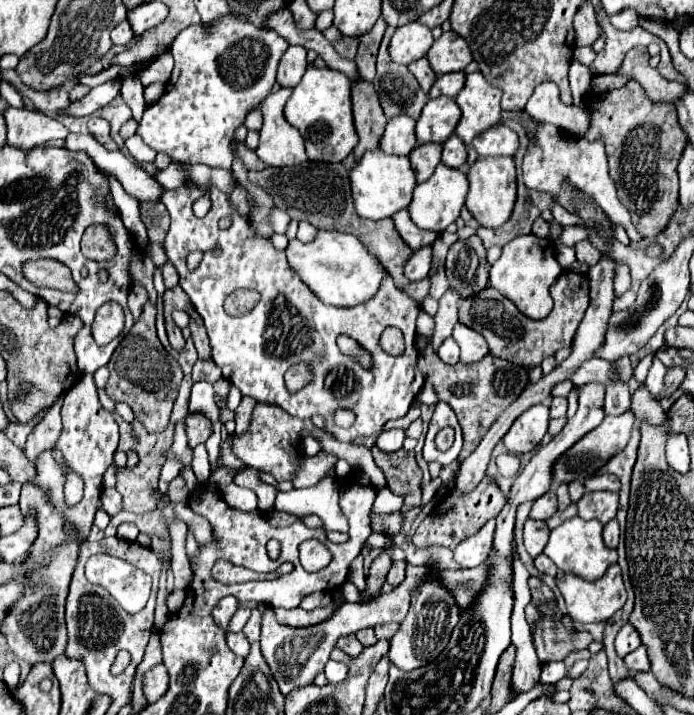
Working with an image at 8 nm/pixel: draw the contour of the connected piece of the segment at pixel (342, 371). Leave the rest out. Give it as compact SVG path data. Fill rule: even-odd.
M184 185L180 189L164 190L161 201L166 205L168 213L170 213L170 229L168 229L168 237L166 237L166 255L170 259L170 263L178 269L180 275L180 287L188 293L188 297L192 299L192 305L196 307L196 311L200 313L200 317L204 319L206 331L208 331L208 339L210 339L210 347L212 347L212 359L214 363L222 369L222 377L228 379L232 385L236 385L244 395L254 397L260 403L268 403L268 405L280 405L284 411L288 411L294 417L300 419L312 419L314 415L324 417L324 425L326 431L338 439L338 441L346 441L352 443L358 437L370 437L374 433L378 433L386 421L390 419L398 419L400 415L406 415L410 409L412 399L416 399L418 391L422 389L424 383L420 383L420 375L416 373L416 363L418 363L418 349L416 349L416 315L420 309L416 309L416 305L412 305L412 301L408 301L408 297L404 297L404 293L400 293L394 283L392 277L388 277L388 281L384 281L380 293L376 297L372 297L372 301L366 301L364 305L356 305L352 309L336 309L336 307L326 307L302 281L300 277L296 277L296 273L292 273L292 269L288 267L288 263L284 261L284 253L276 251L268 239L256 239L254 237L254 229L250 225L248 219L240 217L240 215L232 215L232 209L228 205L228 195L222 193L216 187L194 187L194 185ZM204 193L210 193L210 201L212 207L206 213L206 217L196 217L192 211L192 203L196 203L200 197L204 197ZM222 217L232 217L232 225L228 229L218 229L218 219ZM214 247L220 247L220 255L216 257L212 253ZM202 249L204 257L200 261L200 265L190 271L186 267L186 257L188 253ZM236 289L256 289L262 295L262 301L248 313L242 317L230 317L224 311L224 299L234 293ZM394 325L398 329L402 329L404 339L406 339L406 351L398 357L388 355L378 339L380 333L388 327ZM338 333L350 333L364 349L372 351L374 359L376 359L376 367L374 369L364 369L360 363L352 361L350 357L342 355L336 347L336 335ZM300 361L308 361L314 363L314 377L318 377L318 381L310 381L308 387L296 391L296 393L288 393L286 385L284 385L284 373L290 365L300 363ZM336 407L348 407L356 413L356 423L352 429L340 429L332 423L332 413Z

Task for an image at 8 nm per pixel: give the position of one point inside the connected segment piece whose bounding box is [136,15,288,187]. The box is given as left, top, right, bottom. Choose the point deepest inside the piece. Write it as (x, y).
(223, 70)

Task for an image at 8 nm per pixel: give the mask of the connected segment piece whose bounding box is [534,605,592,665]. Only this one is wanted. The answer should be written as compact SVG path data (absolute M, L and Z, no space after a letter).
M552 605L540 609L540 613L544 613L544 617L536 623L534 647L542 665L550 661L562 661L572 649L584 649L590 645L590 633L580 631L576 635L570 635L560 621L554 621Z

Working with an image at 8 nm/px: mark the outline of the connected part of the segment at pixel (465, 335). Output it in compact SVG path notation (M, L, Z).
M456 325L454 327L454 341L460 345L460 361L462 363L476 363L480 361L484 355L488 355L488 345L484 341L484 337L464 325Z

